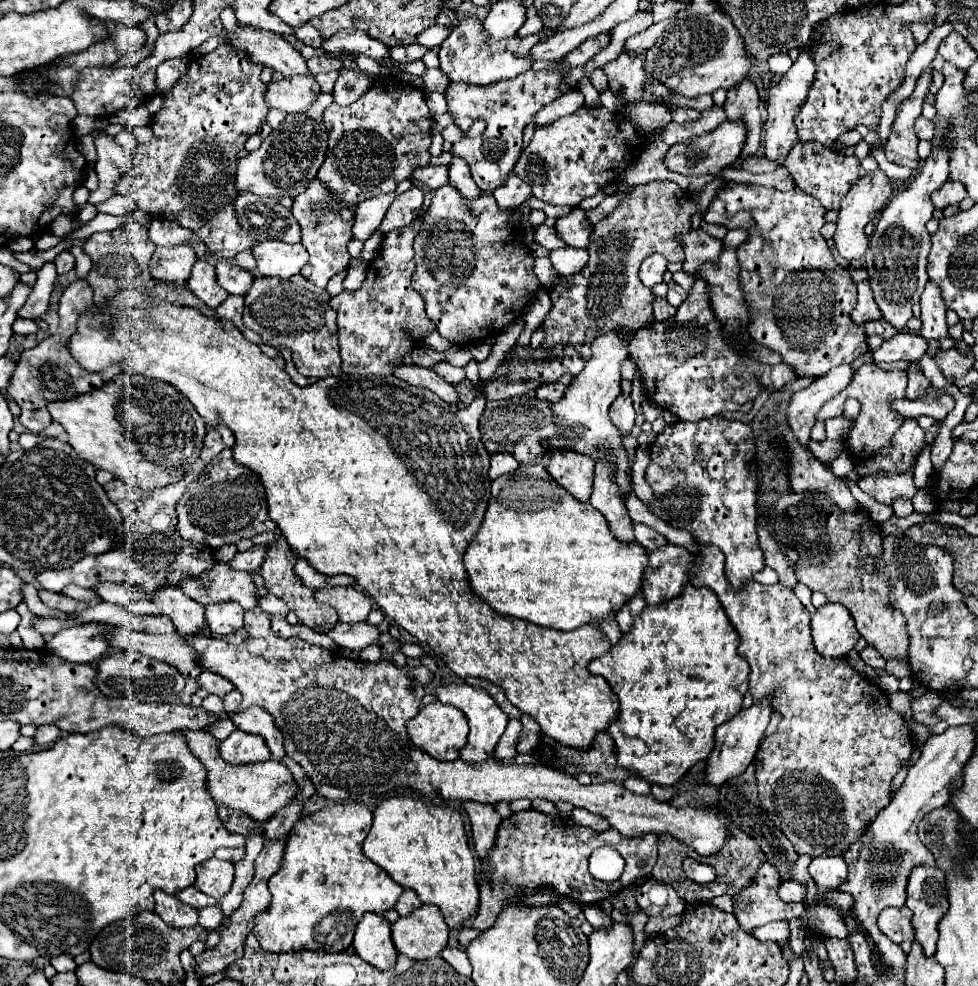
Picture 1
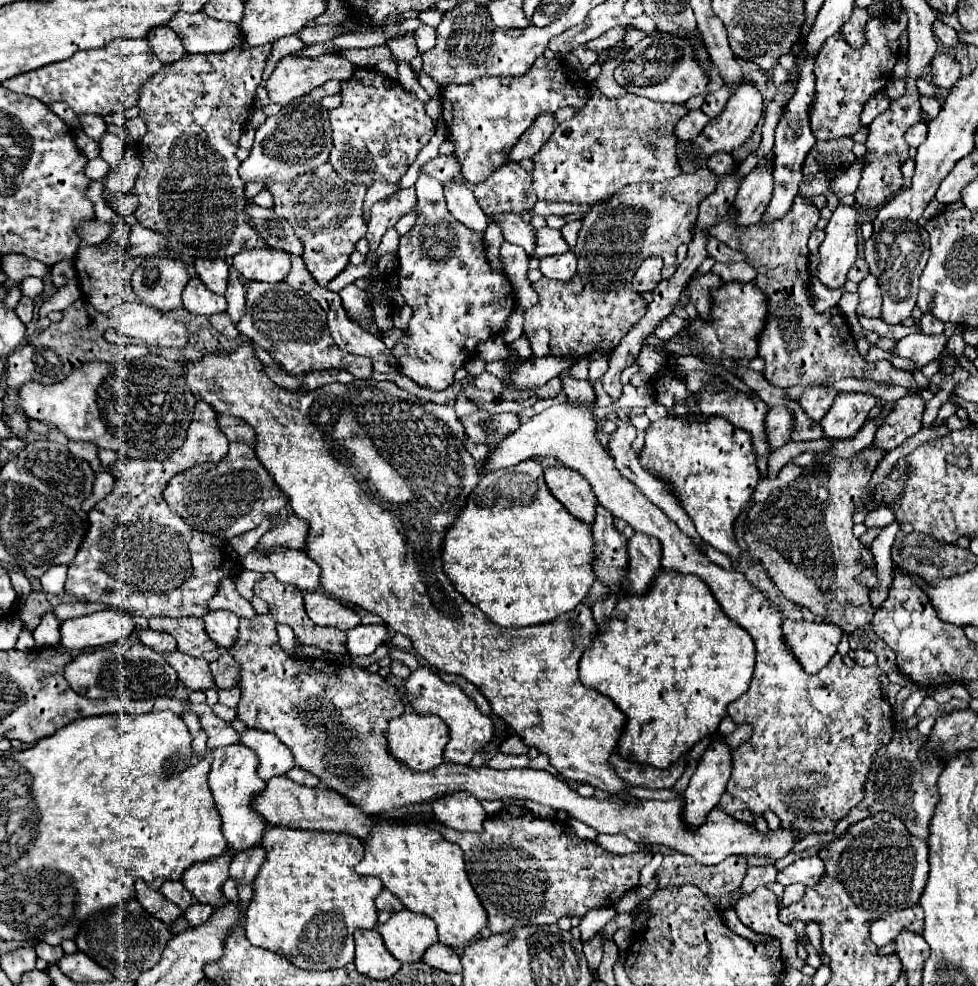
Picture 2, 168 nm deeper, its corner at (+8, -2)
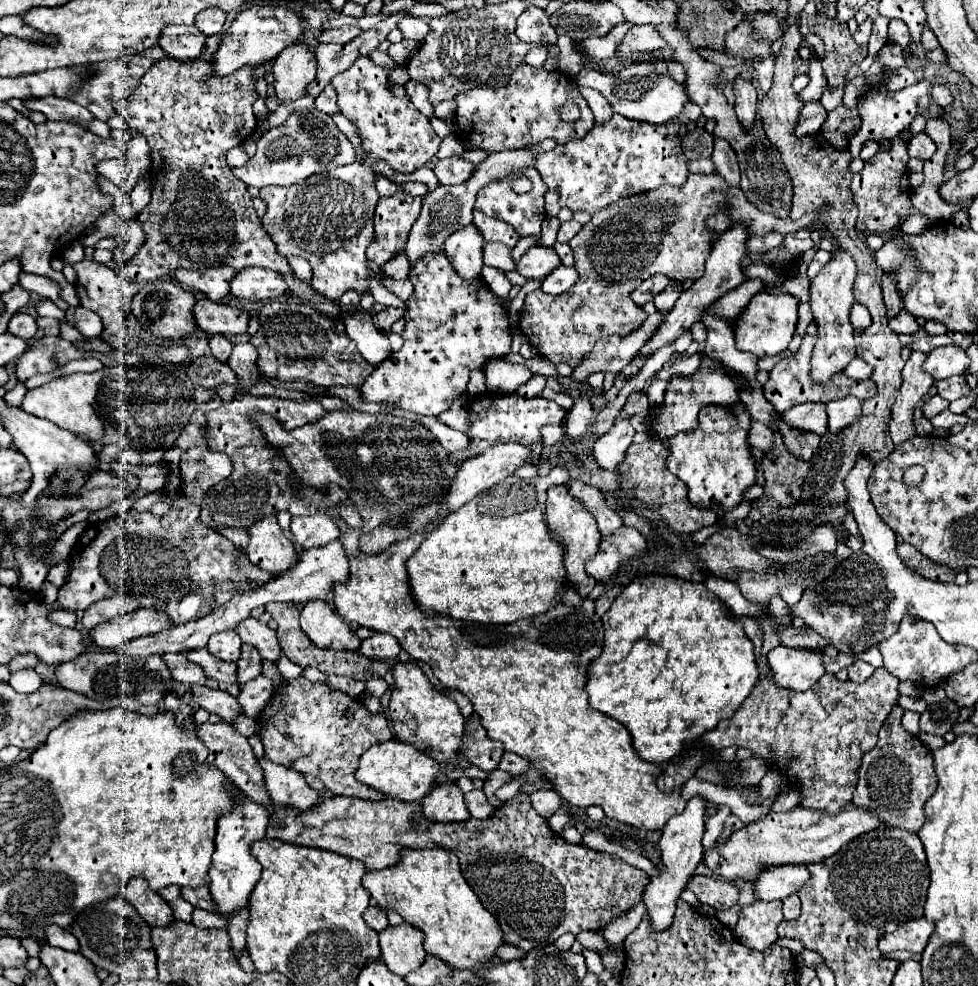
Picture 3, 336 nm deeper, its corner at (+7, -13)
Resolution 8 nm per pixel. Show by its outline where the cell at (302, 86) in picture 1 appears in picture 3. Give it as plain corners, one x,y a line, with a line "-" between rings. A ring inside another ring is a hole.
286,47
274,61
274,89
278,101
296,101
316,77
316,57
308,47

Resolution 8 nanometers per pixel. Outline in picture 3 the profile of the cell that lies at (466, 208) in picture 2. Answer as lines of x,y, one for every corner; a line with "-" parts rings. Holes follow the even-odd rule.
468,225
468,229
458,229
452,237
448,237
444,243
444,253
448,255
452,267
470,281
482,271
482,247
484,237
480,237
480,231
474,225

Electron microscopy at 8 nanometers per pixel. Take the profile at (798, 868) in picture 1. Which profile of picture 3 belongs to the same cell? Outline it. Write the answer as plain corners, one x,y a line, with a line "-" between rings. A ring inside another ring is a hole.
902,707
892,709
878,733
878,745
862,757
852,803
876,813
876,819
880,819
886,827
902,827
910,833
918,833
924,825
924,803
936,791
938,781
930,749
902,727
902,715

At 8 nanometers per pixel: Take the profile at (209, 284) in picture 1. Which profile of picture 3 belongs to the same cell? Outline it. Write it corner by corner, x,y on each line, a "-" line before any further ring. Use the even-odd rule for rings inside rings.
204,297
194,305
194,319
196,319
196,325
210,335
214,333
236,335
236,333
246,333
250,317
246,311
238,307
214,303

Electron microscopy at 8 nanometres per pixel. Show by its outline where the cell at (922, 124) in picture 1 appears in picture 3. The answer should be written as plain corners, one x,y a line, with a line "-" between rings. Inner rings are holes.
920,133
920,135
914,135
908,143
908,155
910,157
916,157
916,159
930,159
932,155
936,153
936,145
934,141
926,135
926,133

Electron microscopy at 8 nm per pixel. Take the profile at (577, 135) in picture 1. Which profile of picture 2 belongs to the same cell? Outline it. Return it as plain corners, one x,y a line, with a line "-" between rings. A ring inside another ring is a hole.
631,94
615,100
591,96
587,106
555,128
543,150
535,154
535,170
531,176
537,198
549,202
593,204
607,200
627,184
667,180
681,174
675,152
675,124
687,112
685,104
651,102

